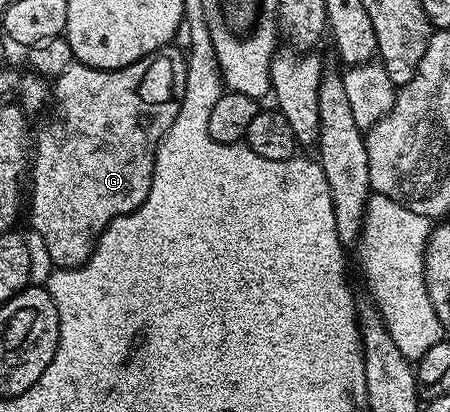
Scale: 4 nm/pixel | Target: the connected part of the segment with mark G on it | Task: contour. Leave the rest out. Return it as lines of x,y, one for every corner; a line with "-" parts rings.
166,47
163,49
157,49
153,53
148,53
143,59
139,59
135,63
131,63
127,67
123,67
122,69
92,69
89,65
83,65
80,63
74,63
67,67
67,71
63,71
58,75
51,85
51,104
48,106
49,109
49,121
45,121
41,125
41,130
37,133
37,154
32,154
31,157
31,173
33,169
33,194
30,197
27,197
27,205
29,201
29,221
33,224
33,229
37,232
37,237
41,240
41,245
45,248
45,253
50,257
54,262
52,263
56,268
59,269
74,269
76,265
82,265
86,259
93,253
93,247
96,245
97,240
101,237
101,232
109,226
109,224
114,221
117,217
122,217
123,215
127,215
128,213
133,213
136,211
141,204
143,203
143,199
147,199
147,191
151,191
151,179
153,178
153,155
157,152
157,144
163,139
163,135
167,131
167,127
171,127
171,123
175,123
175,115
179,115
179,101
182,95
185,94
185,59
186,54
184,52
181,53
177,49
173,49
174,47

